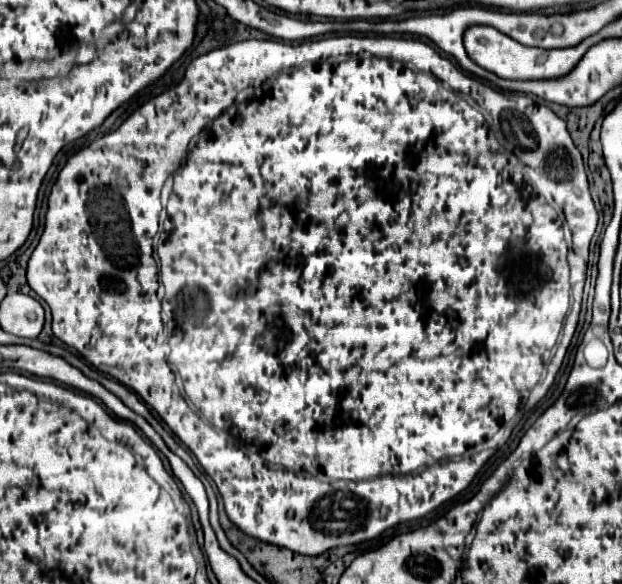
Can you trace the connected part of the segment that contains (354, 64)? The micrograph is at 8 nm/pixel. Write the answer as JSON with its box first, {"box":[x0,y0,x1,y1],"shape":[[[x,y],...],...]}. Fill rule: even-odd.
{"box":[28,36,598,556],"shape":[[[332,36],[332,38],[320,38],[320,40],[304,40],[304,42],[298,42],[298,44],[284,44],[284,42],[276,42],[276,40],[244,40],[244,42],[236,42],[236,44],[230,44],[230,46],[224,46],[224,48],[218,48],[218,50],[212,50],[212,52],[208,52],[208,54],[204,54],[204,56],[200,56],[200,58],[196,58],[196,60],[192,60],[192,64],[190,64],[190,66],[188,66],[188,70],[186,70],[186,76],[184,76],[184,80],[182,80],[182,82],[180,82],[180,84],[178,84],[178,86],[174,86],[174,88],[170,88],[170,90],[166,90],[166,92],[162,92],[162,94],[160,94],[160,96],[156,96],[156,98],[152,98],[152,100],[148,100],[148,102],[146,102],[146,104],[142,104],[142,106],[140,106],[140,108],[138,108],[138,110],[136,110],[136,112],[134,112],[134,114],[132,114],[132,116],[128,116],[128,118],[126,118],[126,120],[124,120],[124,122],[122,122],[122,124],[120,124],[120,126],[118,126],[118,128],[116,128],[116,130],[112,130],[112,132],[108,132],[108,134],[104,134],[104,136],[102,136],[102,138],[98,138],[98,140],[94,140],[94,142],[92,142],[92,144],[90,144],[90,146],[86,146],[86,148],[82,148],[82,150],[80,150],[80,152],[76,152],[76,154],[74,154],[74,156],[70,156],[70,158],[68,158],[68,162],[66,162],[66,166],[64,166],[64,168],[62,168],[62,170],[60,170],[60,174],[58,174],[58,180],[56,180],[56,184],[54,184],[54,186],[52,186],[52,192],[50,192],[50,198],[48,198],[48,212],[46,212],[46,226],[44,226],[44,232],[42,232],[42,238],[40,238],[40,242],[38,242],[38,246],[36,246],[36,250],[34,250],[34,252],[32,252],[32,256],[30,256],[30,260],[28,260],[28,284],[30,284],[30,288],[32,288],[32,290],[34,290],[34,292],[36,292],[36,294],[38,294],[38,296],[40,296],[40,298],[42,298],[42,300],[44,300],[44,302],[46,302],[46,304],[48,304],[48,306],[50,306],[50,310],[52,310],[52,332],[54,332],[54,336],[56,336],[56,338],[60,338],[60,340],[62,340],[62,342],[64,342],[64,344],[66,344],[66,346],[70,346],[70,348],[74,348],[74,350],[78,350],[78,352],[80,352],[80,354],[82,354],[82,356],[84,356],[84,358],[86,358],[86,360],[88,360],[88,362],[90,362],[90,364],[94,364],[94,366],[96,366],[96,368],[98,368],[98,370],[100,370],[100,372],[104,372],[104,374],[110,374],[110,376],[112,376],[112,378],[116,378],[116,380],[118,380],[118,382],[122,382],[122,384],[124,384],[124,386],[128,386],[128,388],[130,388],[130,390],[134,390],[134,392],[136,392],[136,394],[138,394],[138,396],[140,396],[140,398],[142,398],[142,400],[144,400],[144,402],[146,402],[146,404],[148,404],[148,406],[150,406],[150,408],[154,408],[154,410],[156,410],[156,412],[158,412],[158,416],[160,416],[160,418],[162,418],[162,420],[164,420],[164,422],[166,422],[166,424],[168,424],[168,428],[170,428],[170,430],[172,430],[172,432],[174,432],[174,434],[176,434],[176,436],[178,436],[178,438],[180,438],[180,440],[182,440],[182,442],[184,442],[184,444],[186,444],[186,446],[188,446],[188,448],[190,448],[190,452],[192,452],[192,454],[194,454],[194,456],[196,456],[196,458],[198,458],[198,462],[200,462],[200,466],[202,466],[202,468],[204,468],[204,470],[206,470],[206,474],[208,474],[208,476],[210,476],[210,478],[212,478],[212,480],[214,480],[214,482],[216,482],[216,486],[218,486],[218,492],[220,492],[220,496],[222,496],[222,502],[224,502],[224,508],[226,508],[226,514],[228,514],[228,518],[230,518],[230,520],[232,520],[232,522],[234,522],[234,524],[236,524],[236,526],[238,526],[238,528],[240,528],[240,530],[242,530],[242,532],[246,532],[246,534],[248,534],[248,536],[254,536],[254,538],[258,538],[258,540],[264,540],[264,542],[270,542],[270,544],[276,544],[276,546],[282,546],[282,548],[288,548],[288,550],[292,550],[292,552],[298,552],[298,554],[306,554],[306,556],[318,556],[318,554],[322,554],[322,552],[326,552],[326,550],[332,550],[332,548],[338,548],[338,546],[350,546],[350,544],[358,544],[358,542],[364,542],[364,540],[372,540],[372,538],[376,538],[376,536],[380,536],[380,534],[382,534],[382,532],[384,532],[384,530],[388,530],[388,528],[392,528],[392,526],[396,526],[396,524],[400,524],[400,522],[408,522],[408,520],[416,520],[416,518],[424,518],[424,516],[426,516],[426,514],[428,514],[428,512],[432,512],[432,510],[436,510],[436,508],[438,508],[438,506],[440,506],[440,504],[444,504],[444,502],[446,502],[446,500],[450,500],[450,498],[454,498],[454,496],[456,496],[456,494],[458,494],[458,492],[462,492],[462,490],[464,490],[464,488],[466,488],[466,486],[468,486],[468,484],[470,484],[470,482],[472,482],[472,480],[474,480],[474,476],[476,476],[476,472],[478,472],[478,470],[480,470],[480,468],[482,468],[482,466],[484,466],[484,462],[486,462],[486,460],[488,460],[488,458],[491,458],[491,457],[492,457],[492,456],[493,456],[493,455],[494,455],[494,453],[495,453],[495,452],[496,452],[496,451],[497,451],[497,450],[498,450],[498,449],[499,449],[499,448],[501,448],[501,447],[502,447],[502,446],[503,446],[503,445],[504,445],[504,444],[505,444],[505,443],[506,443],[506,442],[507,442],[507,440],[508,440],[508,439],[509,439],[509,437],[510,437],[510,435],[511,435],[511,433],[512,433],[512,431],[513,431],[513,429],[514,429],[514,428],[515,428],[515,426],[514,426],[514,425],[517,425],[517,424],[518,424],[518,422],[519,422],[519,421],[520,421],[520,419],[521,419],[521,418],[522,418],[522,416],[523,416],[523,414],[524,414],[524,413],[525,413],[525,412],[527,412],[527,411],[529,411],[529,410],[530,410],[530,409],[532,409],[532,408],[533,408],[533,407],[534,407],[534,406],[535,406],[535,405],[536,405],[536,404],[537,404],[537,403],[538,403],[538,402],[539,402],[539,401],[540,401],[540,400],[542,400],[542,399],[543,399],[543,398],[544,398],[544,396],[545,396],[545,395],[546,395],[546,394],[547,394],[547,392],[548,392],[548,391],[549,391],[549,389],[550,389],[550,387],[551,387],[551,386],[552,386],[552,384],[553,384],[553,383],[554,383],[554,381],[555,381],[555,378],[556,378],[556,376],[557,376],[557,374],[558,374],[558,372],[559,372],[559,370],[560,370],[560,368],[561,368],[561,366],[562,366],[562,363],[563,363],[563,359],[564,359],[564,357],[565,357],[565,355],[566,355],[566,352],[567,352],[567,350],[568,350],[568,348],[569,348],[569,346],[570,346],[570,344],[571,344],[571,341],[572,341],[572,338],[573,338],[573,336],[574,336],[574,333],[575,333],[575,331],[576,331],[576,328],[577,328],[577,325],[578,325],[578,321],[579,321],[579,314],[580,314],[580,311],[581,311],[581,305],[582,305],[582,303],[581,303],[581,302],[582,302],[582,299],[580,299],[580,298],[578,298],[578,299],[577,299],[577,298],[574,298],[574,296],[573,296],[573,295],[581,295],[581,289],[584,289],[584,285],[585,285],[585,281],[583,281],[583,282],[578,282],[578,283],[576,283],[576,284],[575,284],[575,285],[574,285],[574,286],[572,286],[572,285],[571,285],[571,284],[570,284],[570,267],[569,267],[569,264],[568,264],[568,260],[567,260],[567,256],[568,256],[568,251],[569,251],[569,249],[572,249],[572,242],[574,242],[574,251],[573,251],[573,252],[574,252],[574,253],[575,253],[575,254],[576,254],[576,255],[578,255],[578,256],[580,256],[580,258],[581,258],[581,259],[582,259],[582,260],[583,260],[583,259],[584,259],[584,258],[588,258],[588,255],[589,255],[589,252],[590,252],[590,250],[589,250],[589,246],[590,246],[590,240],[592,240],[592,236],[594,236],[594,230],[596,230],[596,224],[598,224],[598,212],[596,212],[596,206],[594,206],[594,200],[592,200],[592,196],[590,196],[590,188],[588,188],[588,178],[586,178],[586,170],[584,170],[584,164],[582,164],[582,154],[580,154],[580,152],[578,152],[578,148],[576,148],[576,146],[574,146],[574,142],[572,142],[572,138],[570,138],[570,134],[568,134],[568,130],[566,130],[566,122],[564,122],[564,120],[562,120],[562,118],[558,118],[558,116],[556,116],[556,114],[554,114],[554,112],[552,112],[552,110],[550,110],[550,108],[548,108],[548,106],[542,106],[542,104],[530,104],[530,106],[528,106],[528,108],[524,108],[524,110],[518,110],[518,104],[516,104],[516,100],[512,100],[512,98],[506,98],[506,92],[500,92],[500,90],[496,90],[496,88],[492,88],[492,86],[488,86],[488,84],[486,84],[486,82],[482,82],[482,80],[478,80],[478,78],[474,78],[474,76],[468,76],[468,74],[466,74],[466,72],[462,72],[462,70],[460,70],[460,68],[456,68],[456,66],[454,66],[454,64],[452,64],[452,62],[450,62],[450,60],[448,60],[448,58],[444,58],[444,56],[440,56],[440,54],[438,54],[438,52],[436,52],[436,50],[434,50],[434,48],[430,48],[430,46],[428,46],[428,44],[424,44],[424,42],[422,42],[422,40],[416,40],[416,38],[390,38],[390,36]],[[530,168],[534,168],[534,170],[536,170],[536,172],[538,172],[538,176],[532,176],[532,178],[530,178],[530,174],[528,174],[528,172],[530,172]],[[162,184],[164,184],[164,186],[163,186],[163,189],[162,189],[162,194],[161,194],[161,199],[162,199],[162,201],[168,201],[168,203],[167,203],[167,202],[162,202],[162,204],[163,204],[163,208],[164,208],[164,209],[165,209],[165,208],[166,208],[166,210],[162,210],[162,211],[161,211],[161,213],[160,213],[160,188],[162,188]],[[156,232],[158,232],[158,233],[157,233],[157,235],[156,235],[156,236],[155,236],[155,237],[154,237],[154,242],[153,242],[153,246],[154,246],[154,248],[156,248],[156,247],[157,247],[157,253],[158,253],[158,256],[159,256],[159,260],[160,260],[160,270],[158,270],[158,264],[156,264],[156,262],[154,262],[154,256],[152,256],[152,236],[154,236],[154,234],[156,234]],[[160,284],[164,284],[164,300],[160,300]],[[332,480],[348,480],[348,482],[346,482],[346,484],[330,484],[330,482],[332,482]]]}

